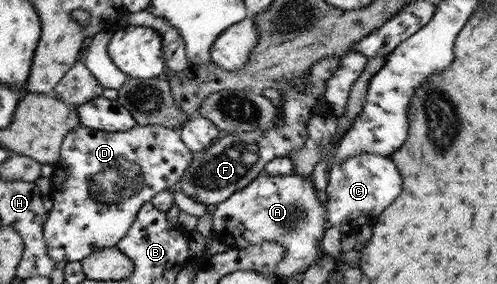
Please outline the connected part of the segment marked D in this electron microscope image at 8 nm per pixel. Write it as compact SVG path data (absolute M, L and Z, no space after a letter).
M158 124L136 125L126 132L104 132L80 126L64 136L59 150L60 158L50 176L53 206L43 226L47 251L57 265L81 262L96 249L116 247L130 230L140 207L158 193L177 188L184 171L194 161L194 154L181 140L179 130Z

